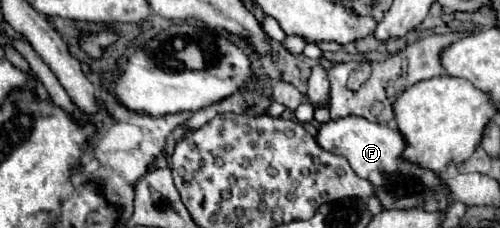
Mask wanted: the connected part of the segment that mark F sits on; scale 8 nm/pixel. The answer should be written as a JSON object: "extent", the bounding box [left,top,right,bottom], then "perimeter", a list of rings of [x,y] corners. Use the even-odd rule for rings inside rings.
{"extent":[316,118,454,212],"perimeter":[[[366,118],[330,120],[328,124],[322,124],[316,140],[322,148],[344,156],[360,178],[372,182],[376,200],[382,210],[420,208],[426,212],[446,212],[454,202],[438,172],[422,168],[420,164],[410,162],[402,156],[408,142],[402,132],[392,124],[376,124],[368,122]]]}

